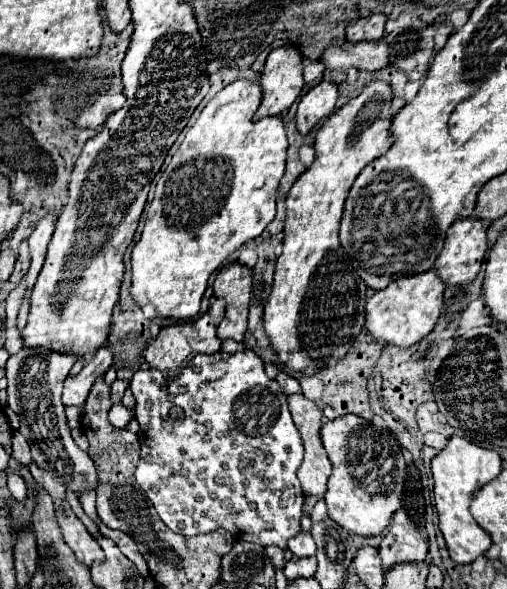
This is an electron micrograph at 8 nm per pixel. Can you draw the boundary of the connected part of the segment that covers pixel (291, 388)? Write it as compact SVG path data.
M280 372L280 374L276 376L276 382L280 384L280 388L282 388L282 392L284 392L286 396L302 394L302 388L300 388L298 380L296 380L292 374L288 374L288 372Z

